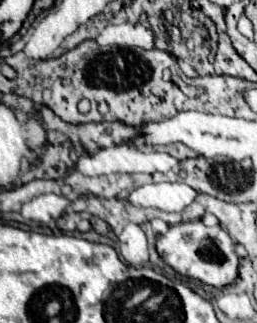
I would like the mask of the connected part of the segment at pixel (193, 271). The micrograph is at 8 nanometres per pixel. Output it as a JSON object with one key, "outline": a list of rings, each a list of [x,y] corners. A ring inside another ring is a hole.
{"outline":[[[203,221],[173,225],[167,233],[157,237],[157,253],[179,275],[187,279],[197,279],[215,289],[221,289],[239,281],[239,257],[235,253],[235,241],[219,225],[207,227]]]}

